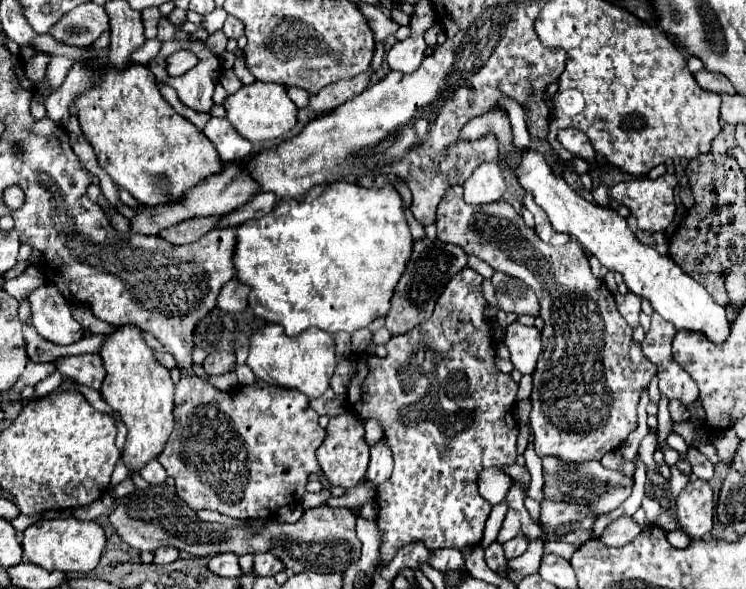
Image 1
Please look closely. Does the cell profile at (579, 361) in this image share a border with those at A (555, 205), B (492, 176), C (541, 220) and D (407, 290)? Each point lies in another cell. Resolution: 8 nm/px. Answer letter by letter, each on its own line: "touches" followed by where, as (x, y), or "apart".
A: touches (580, 245)
B: touches (473, 204)
C: touches (547, 242)
D: touches (453, 244)

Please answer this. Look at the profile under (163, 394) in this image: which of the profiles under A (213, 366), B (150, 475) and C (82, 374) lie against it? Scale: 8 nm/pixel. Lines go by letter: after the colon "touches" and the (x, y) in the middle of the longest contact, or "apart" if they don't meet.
A: apart
B: touches (146, 463)
C: touches (104, 369)

